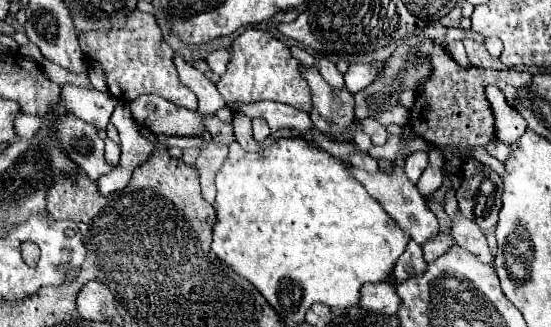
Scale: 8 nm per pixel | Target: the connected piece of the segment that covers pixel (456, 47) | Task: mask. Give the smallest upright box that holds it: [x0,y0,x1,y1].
[445,40,469,66]

